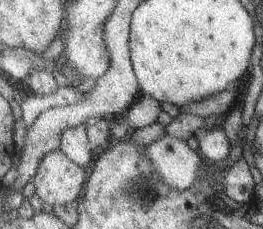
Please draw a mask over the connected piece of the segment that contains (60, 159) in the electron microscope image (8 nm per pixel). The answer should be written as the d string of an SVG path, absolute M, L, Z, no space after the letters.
M62 148L48 154L34 176L36 194L42 202L54 204L74 204L86 184L86 168L76 164Z

